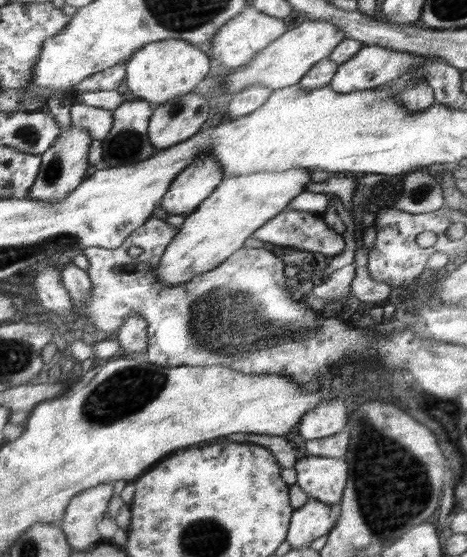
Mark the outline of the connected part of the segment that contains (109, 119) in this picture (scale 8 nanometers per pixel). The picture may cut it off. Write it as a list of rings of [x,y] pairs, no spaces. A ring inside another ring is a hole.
[[[74,102],[70,107],[71,124],[83,127],[94,140],[104,140],[114,121],[113,111]]]

